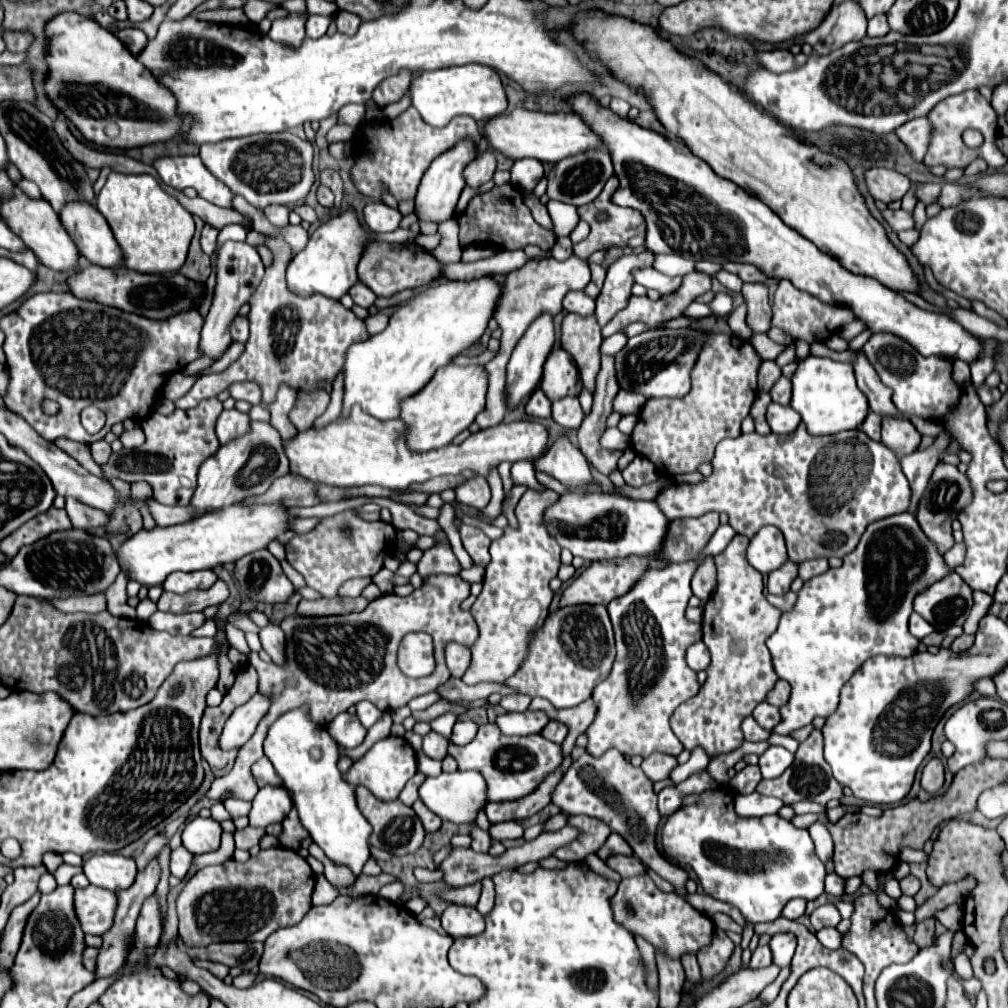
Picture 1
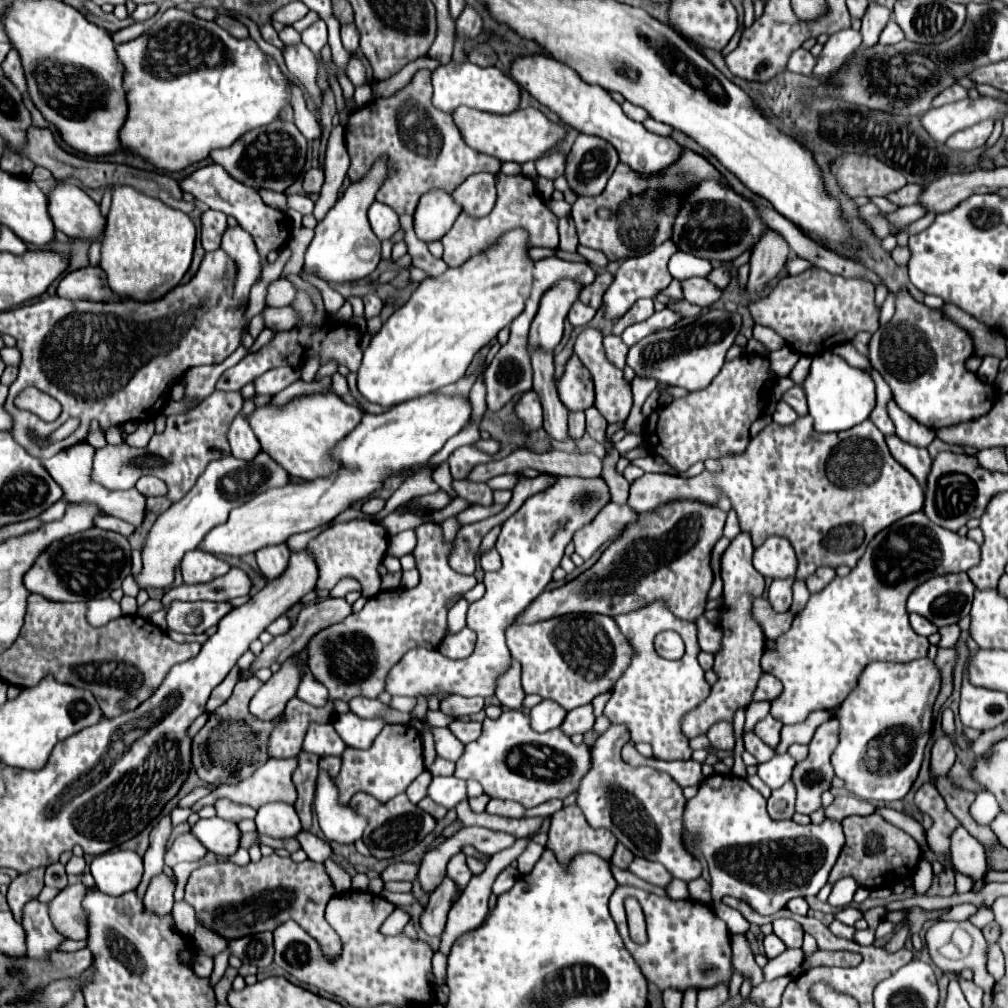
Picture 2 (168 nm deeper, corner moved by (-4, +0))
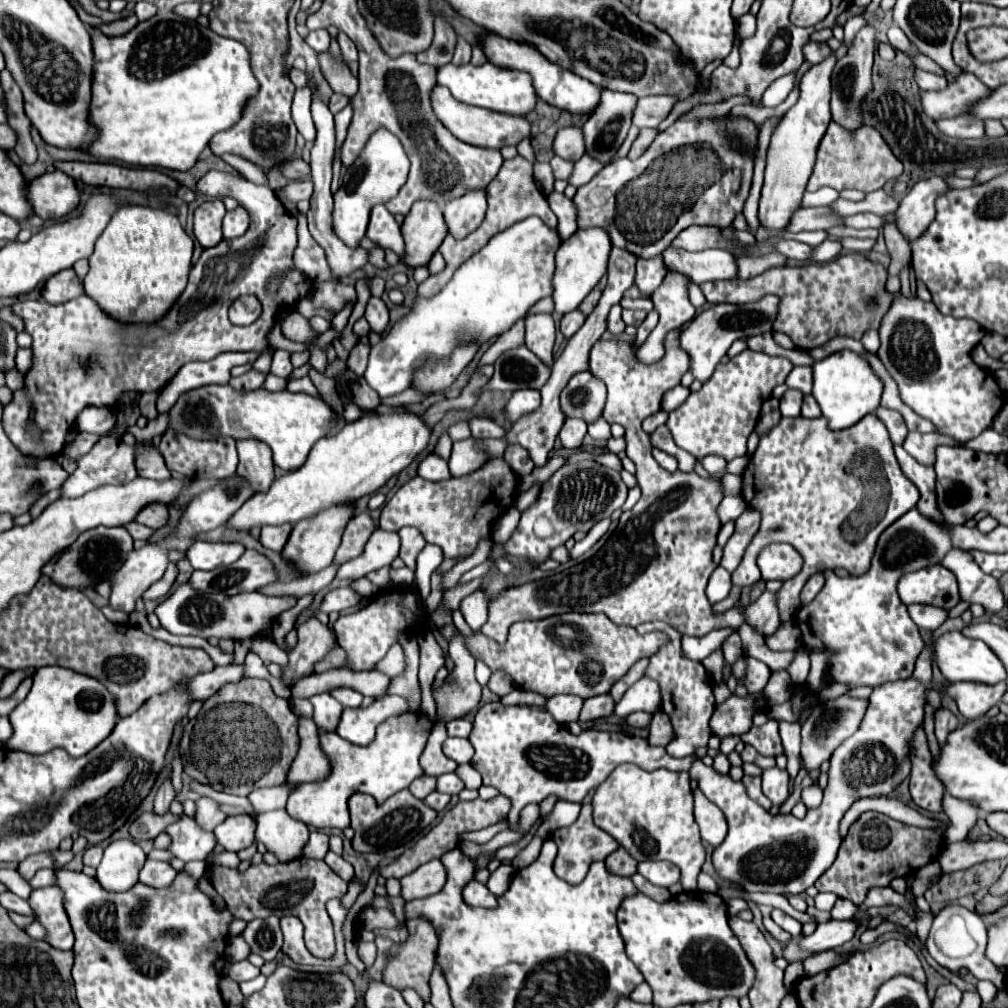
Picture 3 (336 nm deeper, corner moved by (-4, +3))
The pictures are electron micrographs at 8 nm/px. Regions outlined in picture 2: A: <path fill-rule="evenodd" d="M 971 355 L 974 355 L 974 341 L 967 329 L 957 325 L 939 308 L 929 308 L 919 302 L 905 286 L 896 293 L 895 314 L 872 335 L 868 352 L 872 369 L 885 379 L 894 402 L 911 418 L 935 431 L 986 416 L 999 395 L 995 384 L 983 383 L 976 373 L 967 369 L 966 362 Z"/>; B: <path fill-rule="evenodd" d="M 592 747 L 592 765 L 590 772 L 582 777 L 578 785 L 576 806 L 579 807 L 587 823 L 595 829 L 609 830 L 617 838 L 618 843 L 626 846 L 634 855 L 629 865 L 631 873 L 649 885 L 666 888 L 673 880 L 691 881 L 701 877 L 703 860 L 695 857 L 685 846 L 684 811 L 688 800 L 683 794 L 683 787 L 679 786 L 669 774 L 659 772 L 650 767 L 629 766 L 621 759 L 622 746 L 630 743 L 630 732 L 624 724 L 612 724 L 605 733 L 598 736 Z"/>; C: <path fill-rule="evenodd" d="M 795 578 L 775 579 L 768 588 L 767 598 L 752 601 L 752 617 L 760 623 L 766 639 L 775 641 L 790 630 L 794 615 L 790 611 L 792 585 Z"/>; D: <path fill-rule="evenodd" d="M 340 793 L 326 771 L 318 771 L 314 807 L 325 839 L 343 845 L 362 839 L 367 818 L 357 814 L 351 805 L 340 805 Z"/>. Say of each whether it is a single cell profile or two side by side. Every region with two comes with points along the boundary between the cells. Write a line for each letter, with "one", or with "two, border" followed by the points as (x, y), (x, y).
A: one
B: two, border (634, 857), (657, 861), (673, 877)
C: two, border (768, 598), (768, 604), (775, 611), (789, 611)
D: one

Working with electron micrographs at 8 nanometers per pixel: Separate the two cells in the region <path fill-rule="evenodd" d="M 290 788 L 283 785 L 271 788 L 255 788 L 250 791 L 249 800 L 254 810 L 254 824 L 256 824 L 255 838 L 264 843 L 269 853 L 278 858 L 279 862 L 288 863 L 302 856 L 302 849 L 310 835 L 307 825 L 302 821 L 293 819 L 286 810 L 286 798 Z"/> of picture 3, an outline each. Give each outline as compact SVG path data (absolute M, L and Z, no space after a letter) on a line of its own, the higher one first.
M286 785L271 788L255 788L249 794L250 804L256 814L267 810L286 808L286 798L288 798L289 792L290 788Z
M286 808L254 814L255 838L264 843L279 862L288 863L302 856L302 849L310 835L307 825L293 819Z

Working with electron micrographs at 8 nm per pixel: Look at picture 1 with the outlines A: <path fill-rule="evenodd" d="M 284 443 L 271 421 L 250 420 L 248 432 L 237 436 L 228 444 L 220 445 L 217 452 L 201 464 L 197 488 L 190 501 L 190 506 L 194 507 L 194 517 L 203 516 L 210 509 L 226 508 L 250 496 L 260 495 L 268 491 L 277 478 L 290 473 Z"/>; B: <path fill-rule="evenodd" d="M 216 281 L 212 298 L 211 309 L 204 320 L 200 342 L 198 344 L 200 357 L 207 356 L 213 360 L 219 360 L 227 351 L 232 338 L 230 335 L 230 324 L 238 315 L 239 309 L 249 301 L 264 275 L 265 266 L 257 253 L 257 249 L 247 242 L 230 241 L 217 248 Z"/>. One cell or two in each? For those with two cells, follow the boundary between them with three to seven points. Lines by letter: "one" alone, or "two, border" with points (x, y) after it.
A: one
B: one

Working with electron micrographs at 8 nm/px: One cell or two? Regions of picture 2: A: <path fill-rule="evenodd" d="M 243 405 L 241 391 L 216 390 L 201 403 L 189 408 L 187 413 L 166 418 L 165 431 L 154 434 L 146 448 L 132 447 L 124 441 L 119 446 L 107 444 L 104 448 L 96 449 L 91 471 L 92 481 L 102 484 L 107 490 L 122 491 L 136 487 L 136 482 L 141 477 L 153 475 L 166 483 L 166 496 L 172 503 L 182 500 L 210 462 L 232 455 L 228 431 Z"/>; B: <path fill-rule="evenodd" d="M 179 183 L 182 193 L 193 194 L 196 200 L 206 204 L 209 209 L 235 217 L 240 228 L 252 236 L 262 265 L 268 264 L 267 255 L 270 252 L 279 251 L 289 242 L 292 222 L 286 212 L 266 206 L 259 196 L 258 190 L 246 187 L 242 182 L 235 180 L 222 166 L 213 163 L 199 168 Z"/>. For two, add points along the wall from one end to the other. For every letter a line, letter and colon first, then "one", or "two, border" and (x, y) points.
A: one
B: one

